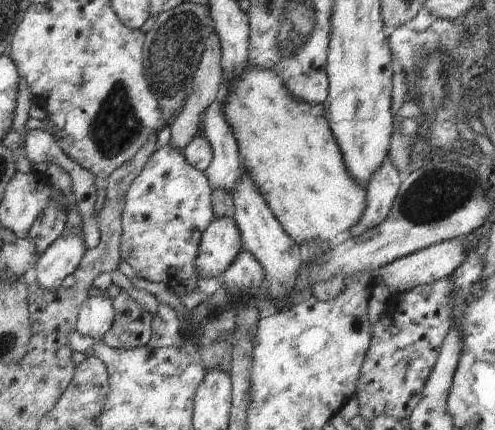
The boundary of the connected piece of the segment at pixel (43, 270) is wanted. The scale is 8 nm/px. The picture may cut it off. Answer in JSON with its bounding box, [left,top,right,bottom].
[36,228,86,289]

